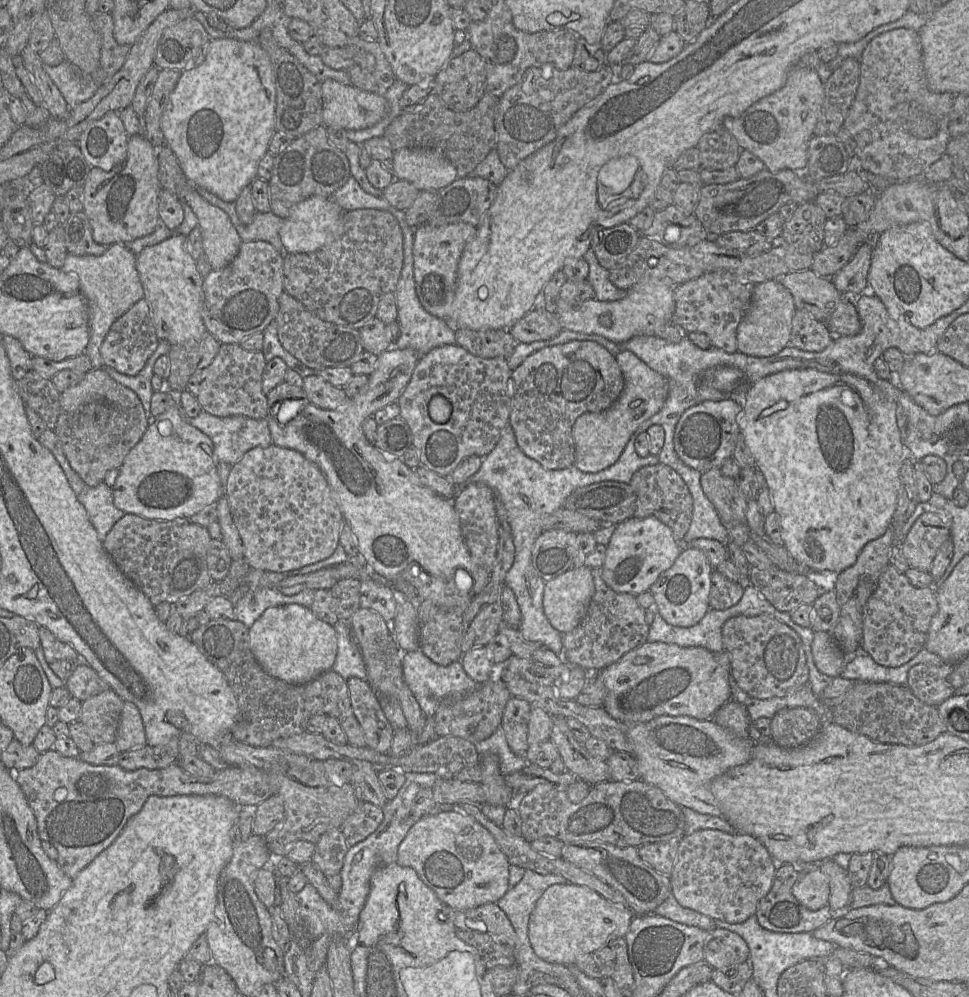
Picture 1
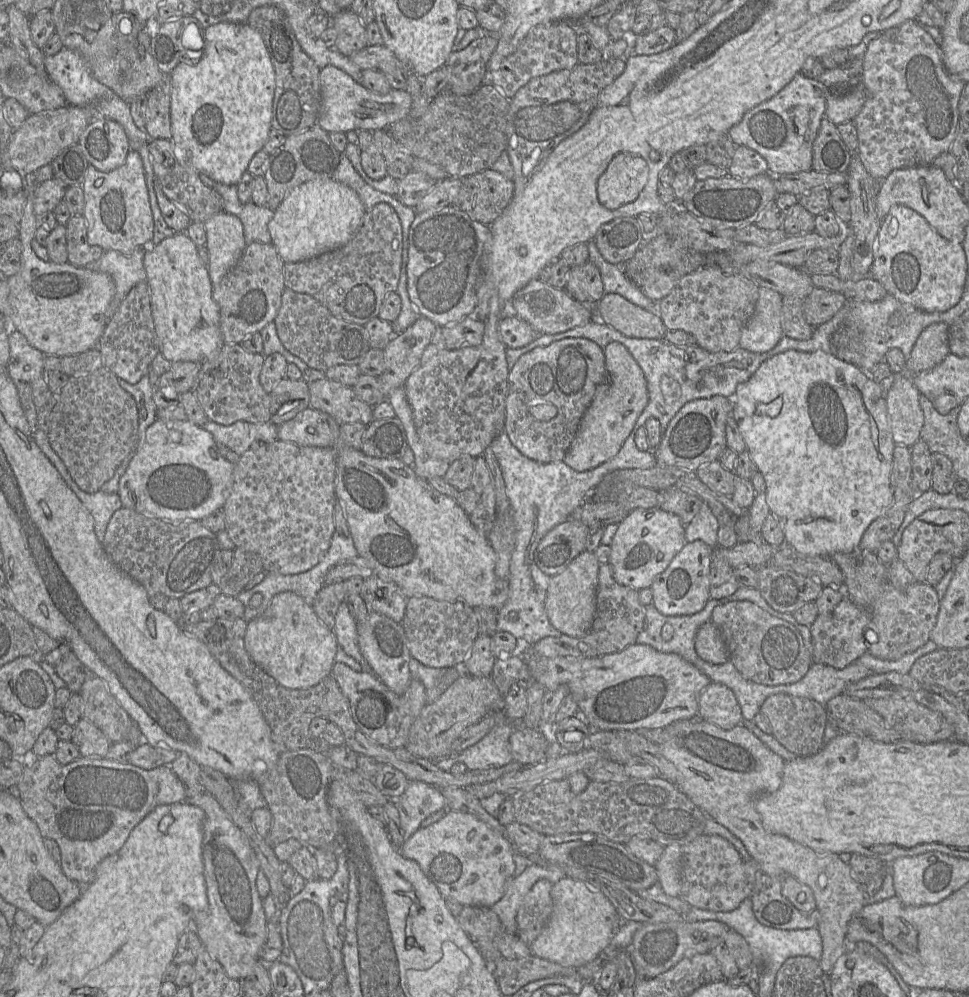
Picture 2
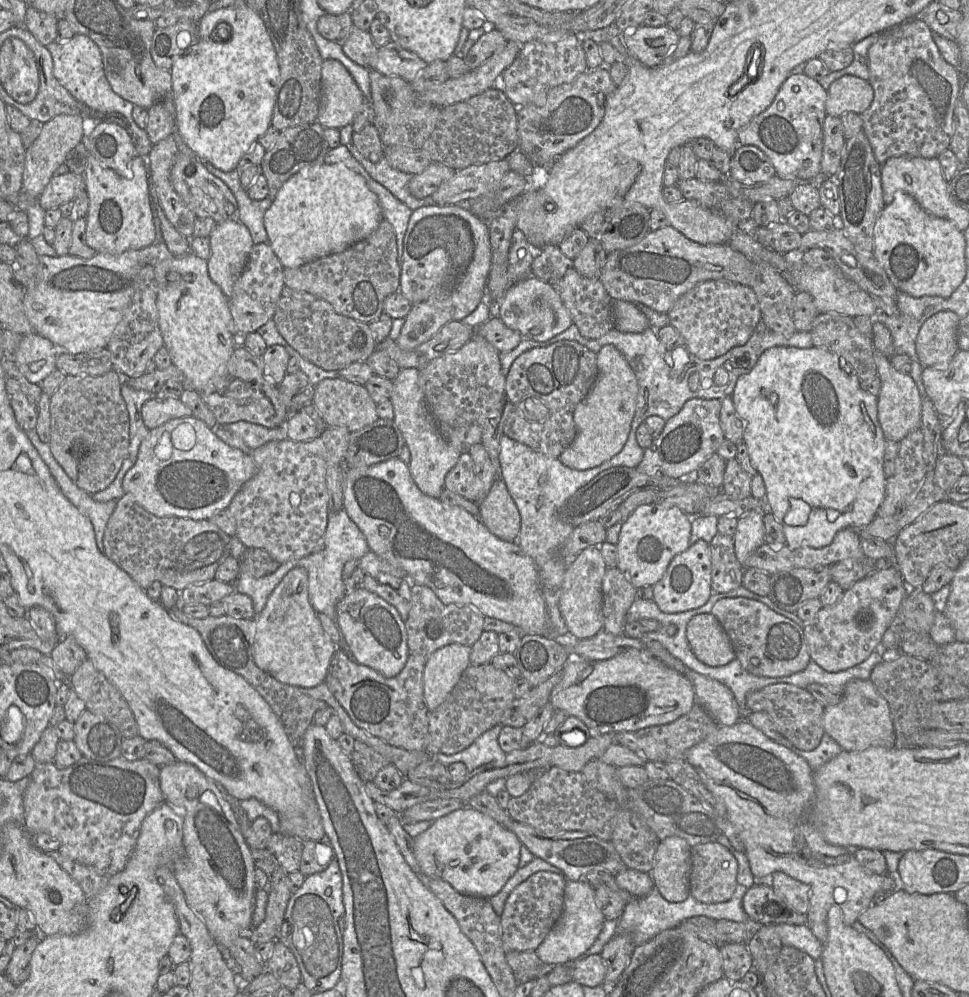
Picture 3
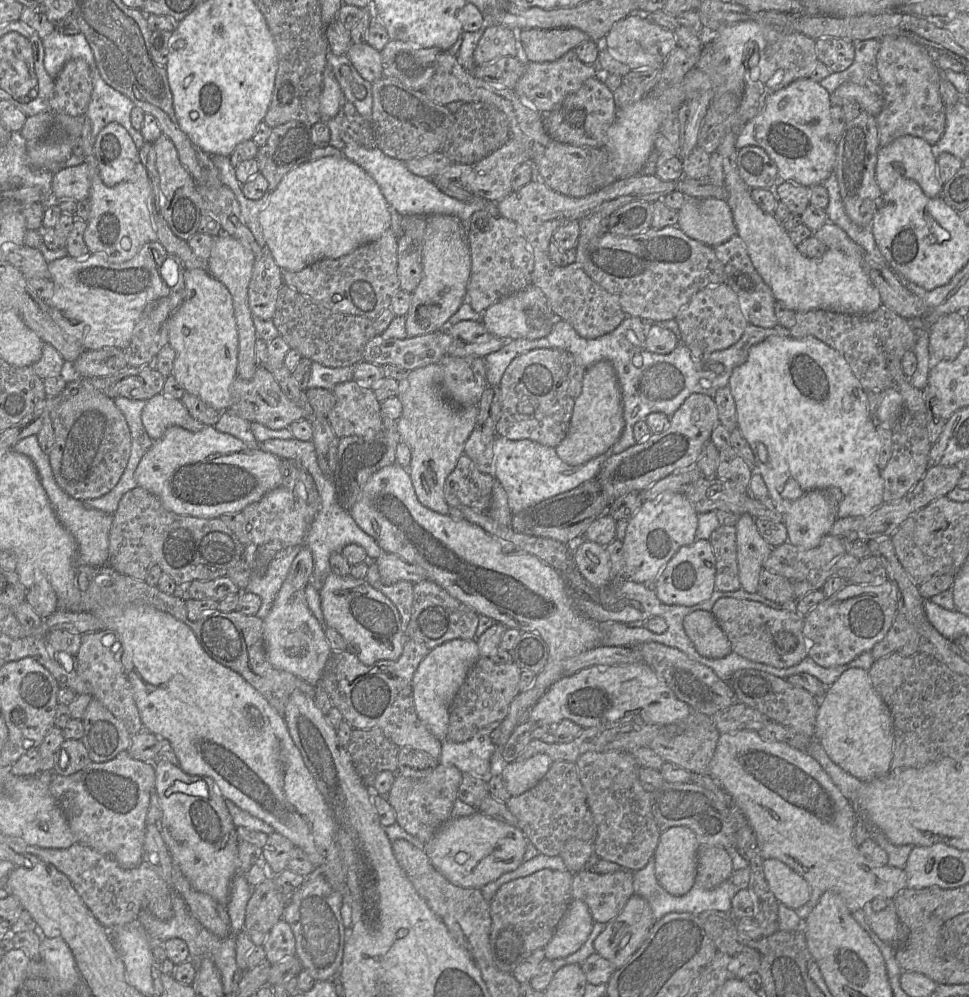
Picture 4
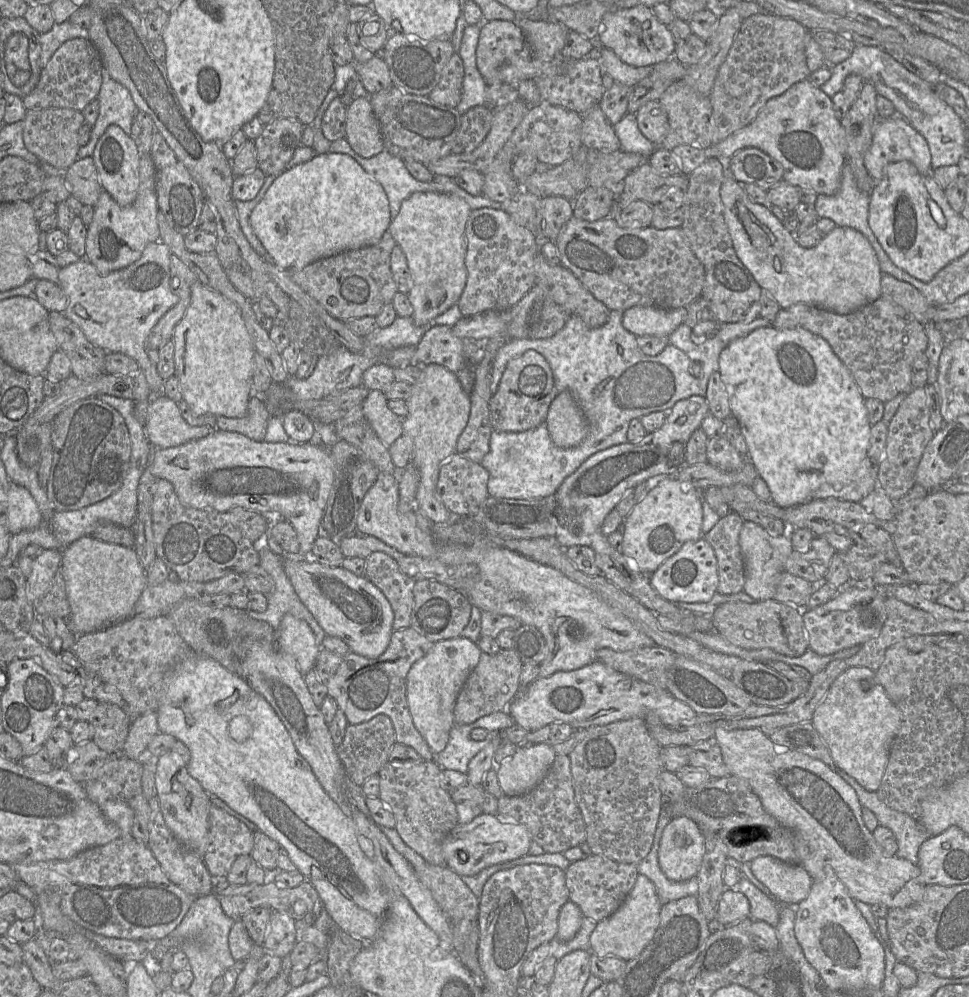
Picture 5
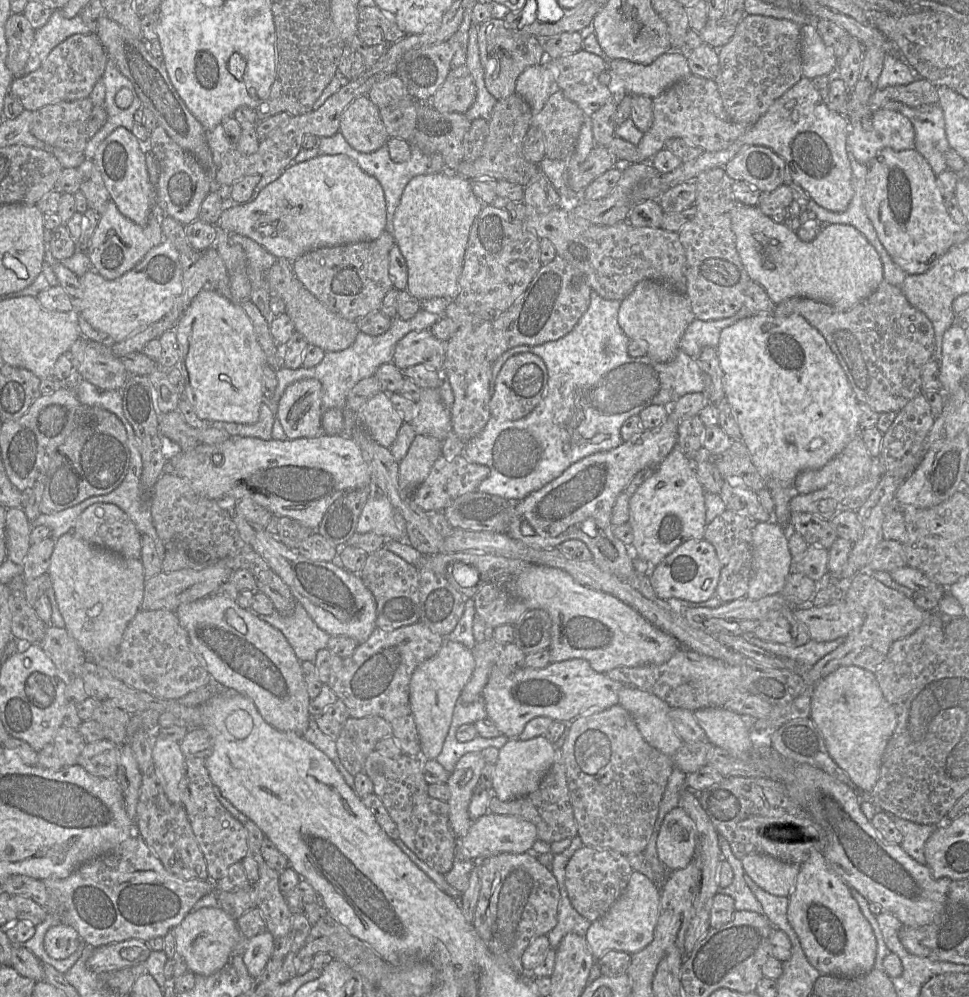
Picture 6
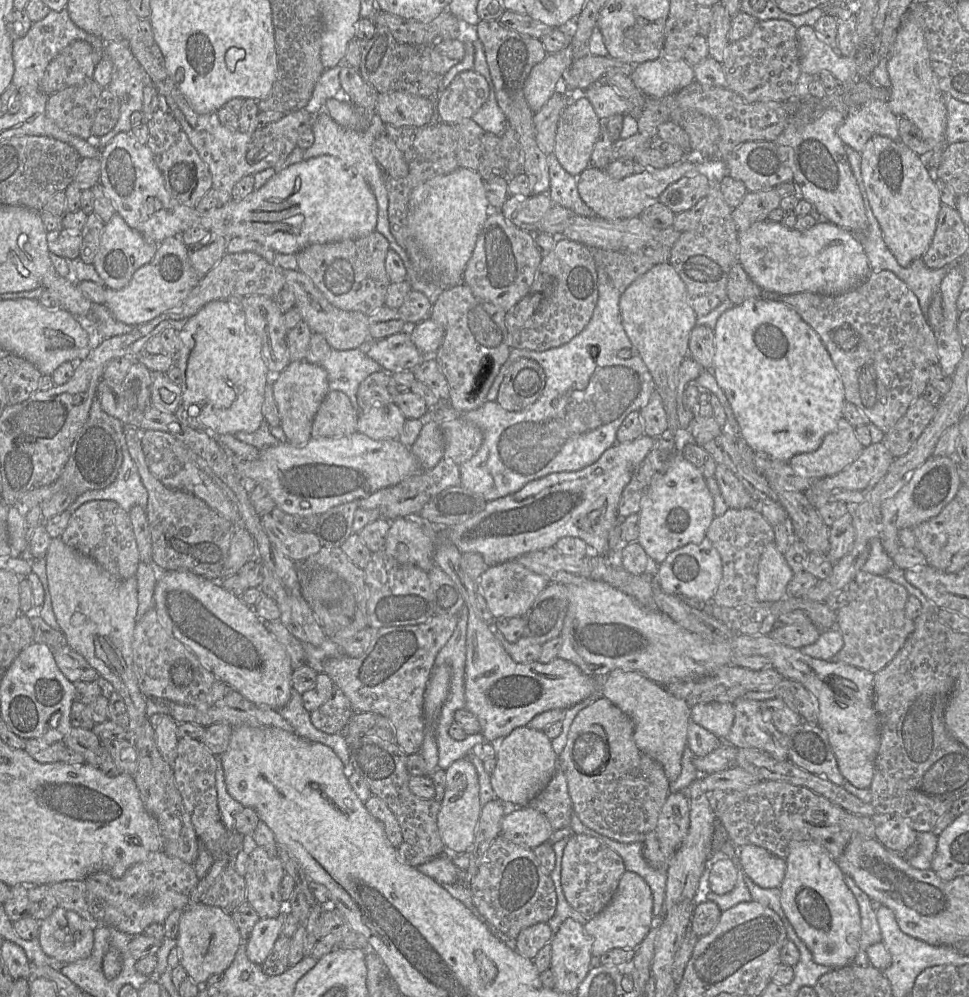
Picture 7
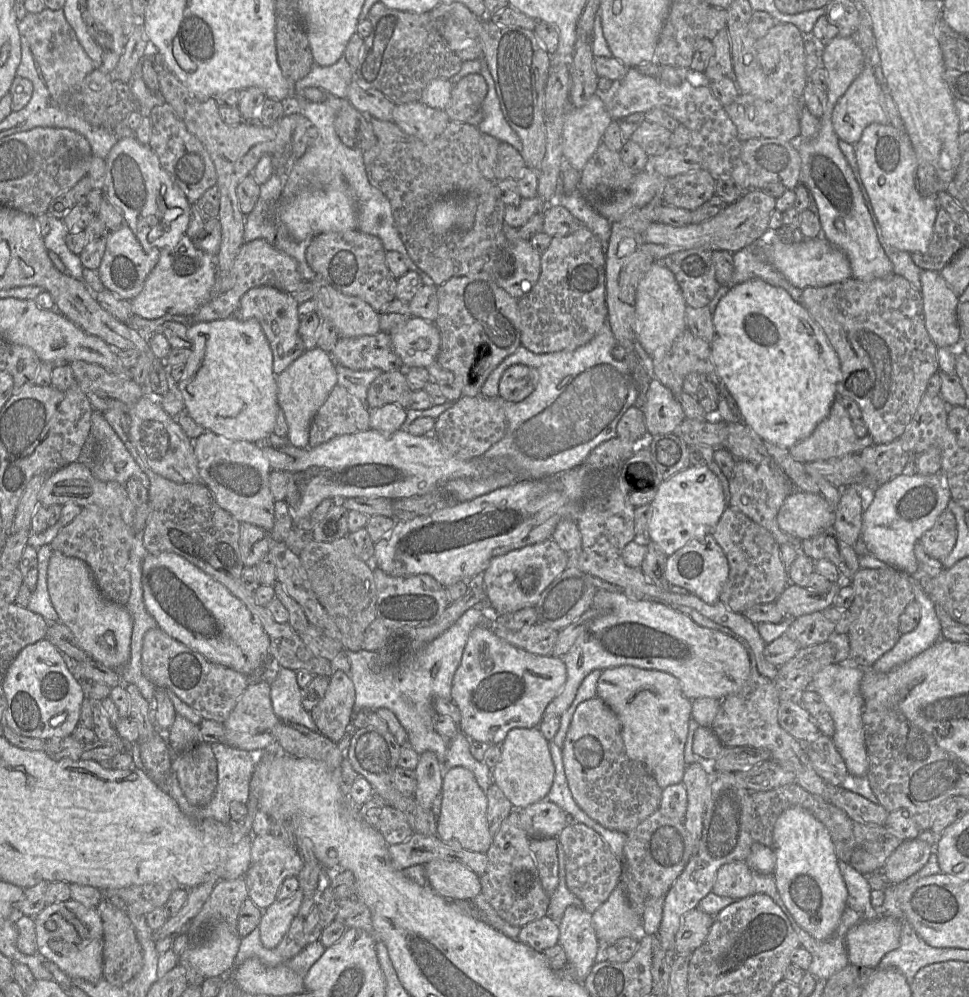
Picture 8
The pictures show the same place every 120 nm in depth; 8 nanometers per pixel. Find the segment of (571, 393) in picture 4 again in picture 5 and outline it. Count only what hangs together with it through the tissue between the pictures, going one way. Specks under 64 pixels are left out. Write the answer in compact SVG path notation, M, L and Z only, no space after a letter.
M527 350L508 362L498 390L489 401L492 428L523 432L538 427L546 422L550 405L558 394L547 360L539 352Z

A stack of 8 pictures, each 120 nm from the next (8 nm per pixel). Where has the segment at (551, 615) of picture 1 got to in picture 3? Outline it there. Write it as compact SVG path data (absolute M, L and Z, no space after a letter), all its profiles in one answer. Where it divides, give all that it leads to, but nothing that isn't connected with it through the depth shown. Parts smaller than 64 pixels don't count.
M590 546L582 550L568 564L561 587L559 608L569 635L573 639L591 638L603 630L602 582L606 570L599 546Z

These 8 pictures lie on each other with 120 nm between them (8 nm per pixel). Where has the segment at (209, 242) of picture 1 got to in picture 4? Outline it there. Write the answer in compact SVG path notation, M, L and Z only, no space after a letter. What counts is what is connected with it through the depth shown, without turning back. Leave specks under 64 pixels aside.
M220 231L219 235L214 237L214 244L207 262L208 272L223 283L232 296L239 340L237 376L245 380L251 379L257 368L255 357L257 335L248 302L248 288L255 260L256 255L250 248L244 246L239 240L228 235L226 232Z

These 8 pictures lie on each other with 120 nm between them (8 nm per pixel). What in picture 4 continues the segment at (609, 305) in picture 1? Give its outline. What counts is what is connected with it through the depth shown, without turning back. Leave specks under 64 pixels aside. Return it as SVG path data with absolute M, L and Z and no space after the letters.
M532 284L499 300L487 308L481 317L481 322L487 331L504 341L512 339L537 340L546 337L560 320L562 319L553 313L543 291Z

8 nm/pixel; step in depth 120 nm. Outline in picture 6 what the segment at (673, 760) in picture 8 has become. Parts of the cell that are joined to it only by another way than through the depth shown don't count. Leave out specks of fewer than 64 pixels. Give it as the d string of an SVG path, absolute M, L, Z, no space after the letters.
M623 686L619 705L634 719L645 741L661 753L673 757L683 741L670 719L671 707L657 696L636 687Z

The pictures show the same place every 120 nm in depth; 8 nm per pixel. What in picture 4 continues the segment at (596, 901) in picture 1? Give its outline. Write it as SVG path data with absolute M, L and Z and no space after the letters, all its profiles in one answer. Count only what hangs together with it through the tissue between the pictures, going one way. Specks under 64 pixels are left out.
M571 899L551 940L543 948L546 959L564 958L576 952L589 937L593 924L587 904Z

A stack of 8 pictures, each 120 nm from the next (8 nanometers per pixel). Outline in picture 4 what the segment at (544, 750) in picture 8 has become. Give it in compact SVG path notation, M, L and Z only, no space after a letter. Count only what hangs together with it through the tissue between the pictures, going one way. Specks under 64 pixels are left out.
M536 754L523 761L506 763L501 778L511 796L519 796L536 786L554 761L546 754Z

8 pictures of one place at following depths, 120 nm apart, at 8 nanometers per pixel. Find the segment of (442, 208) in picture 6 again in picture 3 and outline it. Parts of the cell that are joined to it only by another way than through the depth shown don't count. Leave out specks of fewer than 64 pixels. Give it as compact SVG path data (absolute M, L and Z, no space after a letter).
M425 302L414 304L404 318L399 337L395 340L400 349L411 351L430 340L446 323L451 321L448 312Z

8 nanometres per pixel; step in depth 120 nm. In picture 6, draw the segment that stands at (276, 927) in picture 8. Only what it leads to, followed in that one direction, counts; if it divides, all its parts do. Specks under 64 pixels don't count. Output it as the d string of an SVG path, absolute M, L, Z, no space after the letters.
M265 930L247 940L242 958L249 975L254 979L262 973L271 958L274 939L273 935Z

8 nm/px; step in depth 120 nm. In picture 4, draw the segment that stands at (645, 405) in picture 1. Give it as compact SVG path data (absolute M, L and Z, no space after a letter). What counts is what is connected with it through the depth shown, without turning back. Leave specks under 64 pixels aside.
M607 360L590 366L583 378L582 391L575 401L566 437L554 448L570 466L579 466L607 452L621 437L625 427L621 390L615 369Z

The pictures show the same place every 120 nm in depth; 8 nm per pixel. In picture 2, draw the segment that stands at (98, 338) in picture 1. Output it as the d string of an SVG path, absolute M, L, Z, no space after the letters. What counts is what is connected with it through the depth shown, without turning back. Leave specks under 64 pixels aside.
M138 247L131 253L115 250L104 251L102 256L89 266L92 270L105 273L115 285L115 295L107 311L107 324L131 289L147 280L143 259L145 250Z

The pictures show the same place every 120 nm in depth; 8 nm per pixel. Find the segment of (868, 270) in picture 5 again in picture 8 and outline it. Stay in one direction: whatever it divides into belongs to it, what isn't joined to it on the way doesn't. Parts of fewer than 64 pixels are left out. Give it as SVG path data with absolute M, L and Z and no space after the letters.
M821 233L819 237L804 238L798 242L774 241L771 244L764 244L757 249L757 255L782 274L794 287L801 290L807 287L825 287L852 278L847 256Z

